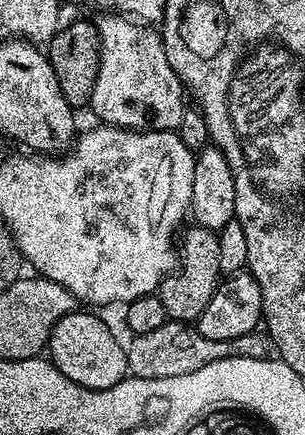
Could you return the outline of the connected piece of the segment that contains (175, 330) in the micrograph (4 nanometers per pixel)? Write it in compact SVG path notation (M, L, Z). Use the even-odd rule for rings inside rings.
M167 321L161 324L161 328L156 328L154 332L145 332L144 334L134 335L126 343L127 352L127 369L136 378L144 378L145 380L165 380L165 376L189 376L189 372L197 372L197 368L201 368L207 362L219 360L221 358L231 358L234 354L245 355L246 358L259 359L266 357L271 350L270 337L261 330L251 334L246 334L240 338L235 338L232 342L227 340L209 340L205 336L201 336L198 325L189 322L173 322Z

